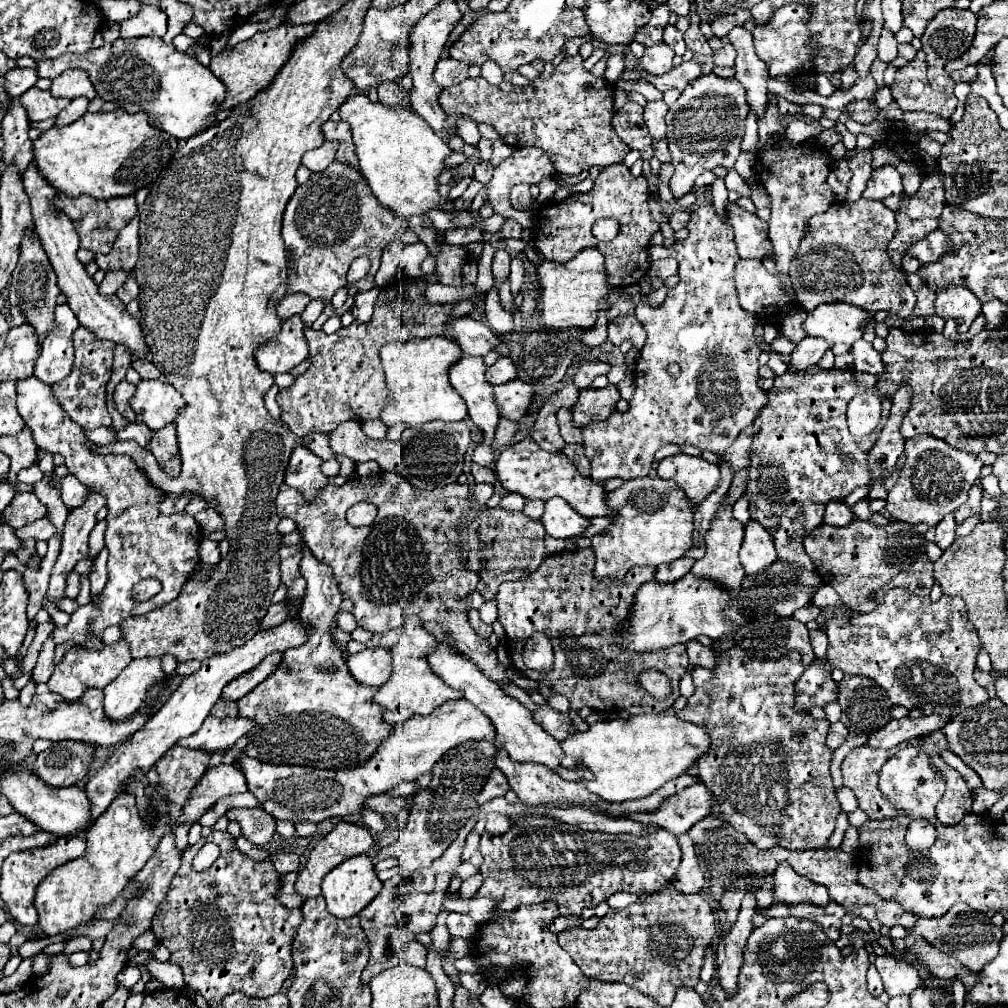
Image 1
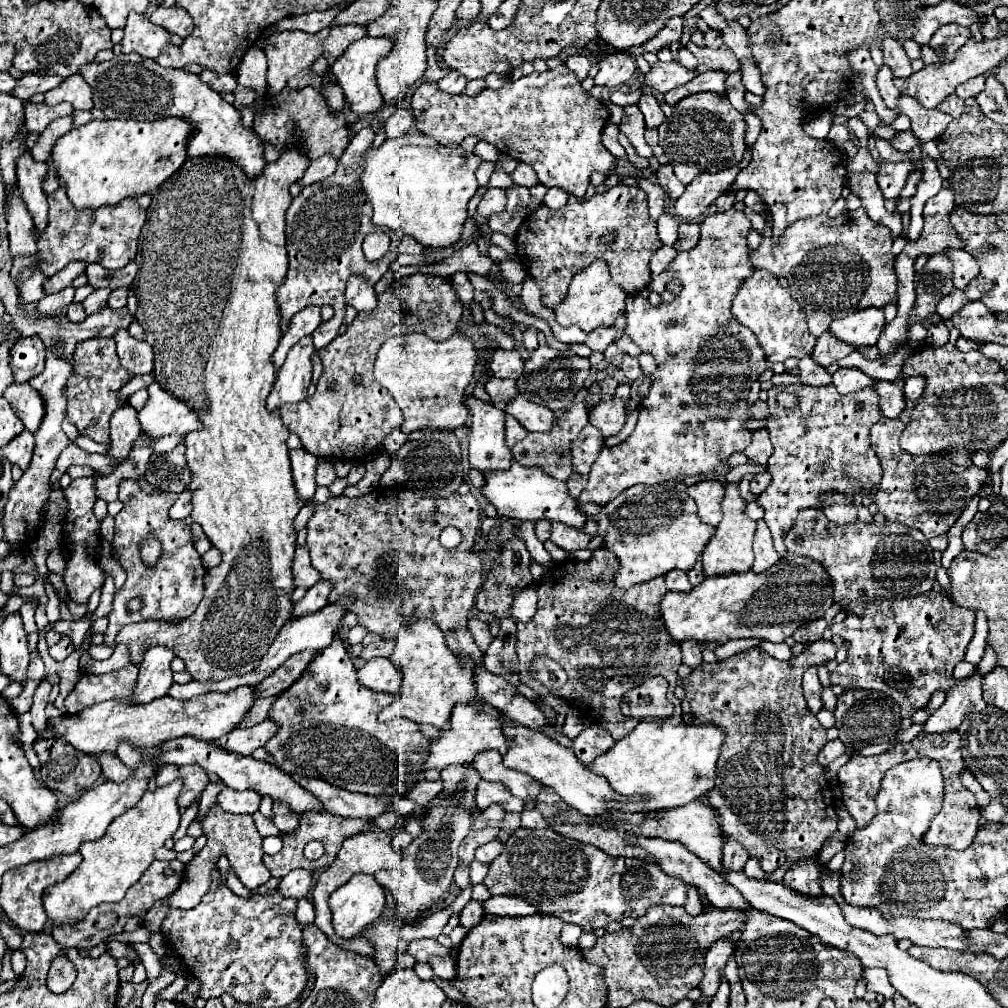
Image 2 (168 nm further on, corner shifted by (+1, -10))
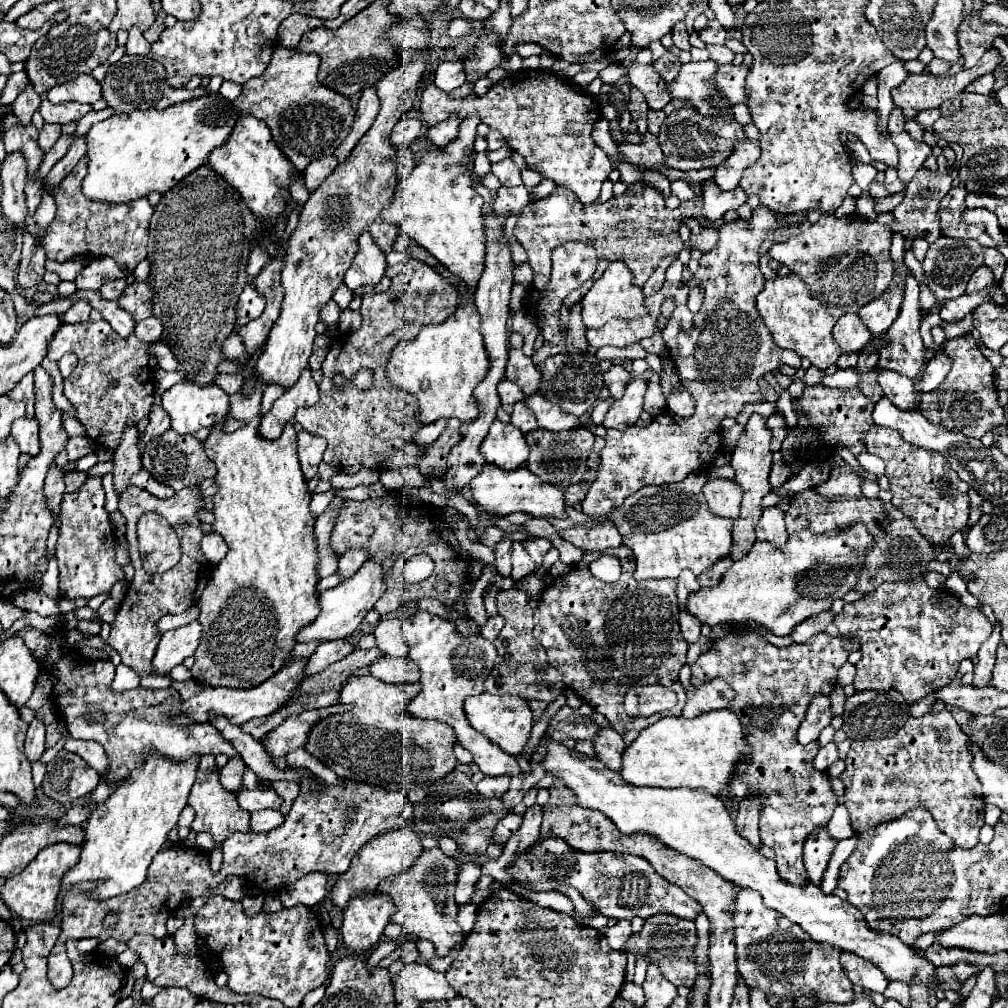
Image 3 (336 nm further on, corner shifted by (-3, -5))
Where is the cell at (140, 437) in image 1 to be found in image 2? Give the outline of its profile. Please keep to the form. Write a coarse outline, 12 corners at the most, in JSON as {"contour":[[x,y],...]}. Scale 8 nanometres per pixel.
{"contour":[[88,437],[76,439],[76,445],[88,453],[108,453],[110,445]]}

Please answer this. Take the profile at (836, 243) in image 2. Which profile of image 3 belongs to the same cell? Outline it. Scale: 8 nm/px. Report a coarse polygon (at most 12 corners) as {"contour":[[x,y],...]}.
{"contour":[[822,216],[768,256],[834,318],[892,280],[886,226]]}

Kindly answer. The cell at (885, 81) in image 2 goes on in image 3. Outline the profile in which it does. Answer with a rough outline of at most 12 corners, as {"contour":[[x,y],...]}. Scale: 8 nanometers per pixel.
{"contour":[[894,108],[888,122],[900,156],[898,178],[910,182],[932,146],[910,138]]}

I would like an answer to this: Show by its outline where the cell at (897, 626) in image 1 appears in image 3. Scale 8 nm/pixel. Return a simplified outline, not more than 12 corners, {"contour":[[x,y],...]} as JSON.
{"contour":[[924,578],[884,582],[834,624],[856,690],[938,692],[992,632]]}

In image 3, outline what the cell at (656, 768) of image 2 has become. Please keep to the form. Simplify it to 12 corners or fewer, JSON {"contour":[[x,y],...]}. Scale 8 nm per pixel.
{"contour":[[728,708],[660,718],[622,756],[632,786],[720,796],[752,754]]}

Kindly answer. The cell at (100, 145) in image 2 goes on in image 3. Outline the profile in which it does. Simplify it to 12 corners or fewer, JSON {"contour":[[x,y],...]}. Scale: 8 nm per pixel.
{"contour":[[208,94],[114,114],[86,136],[82,192],[166,194],[208,162],[238,112]]}

